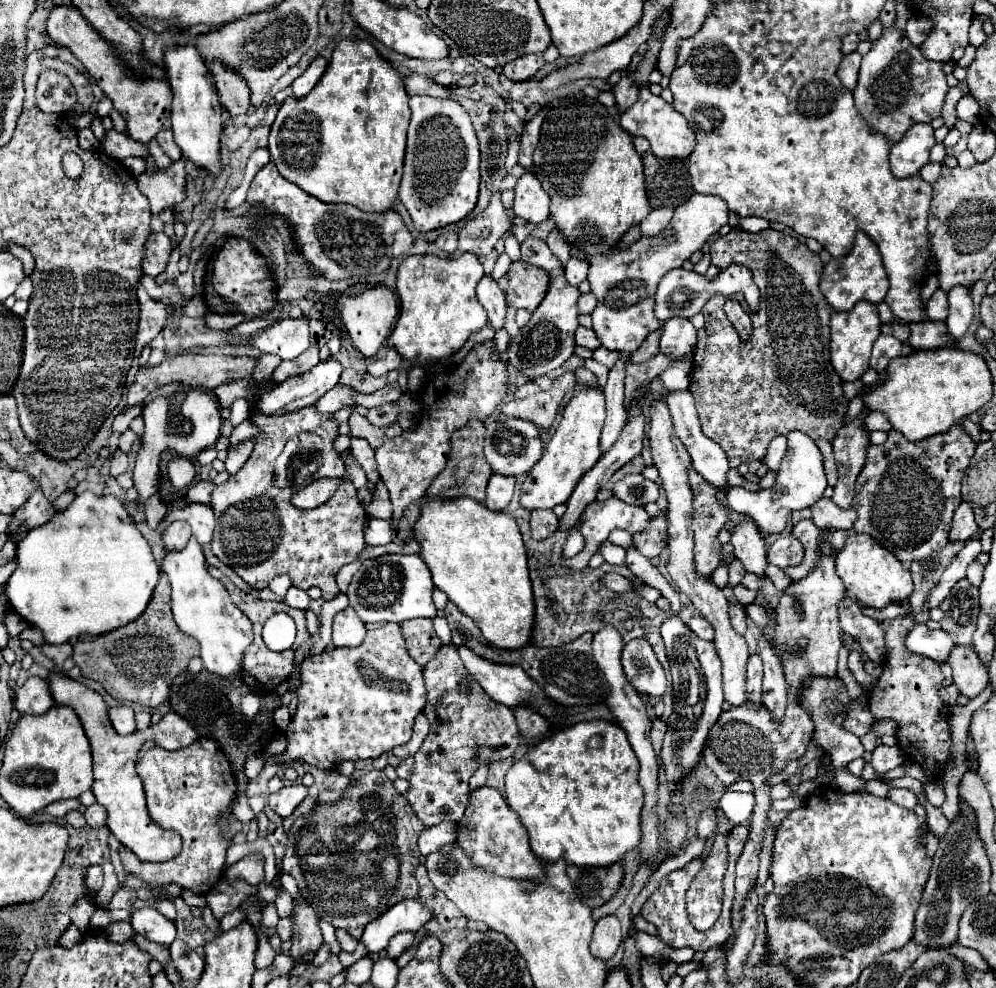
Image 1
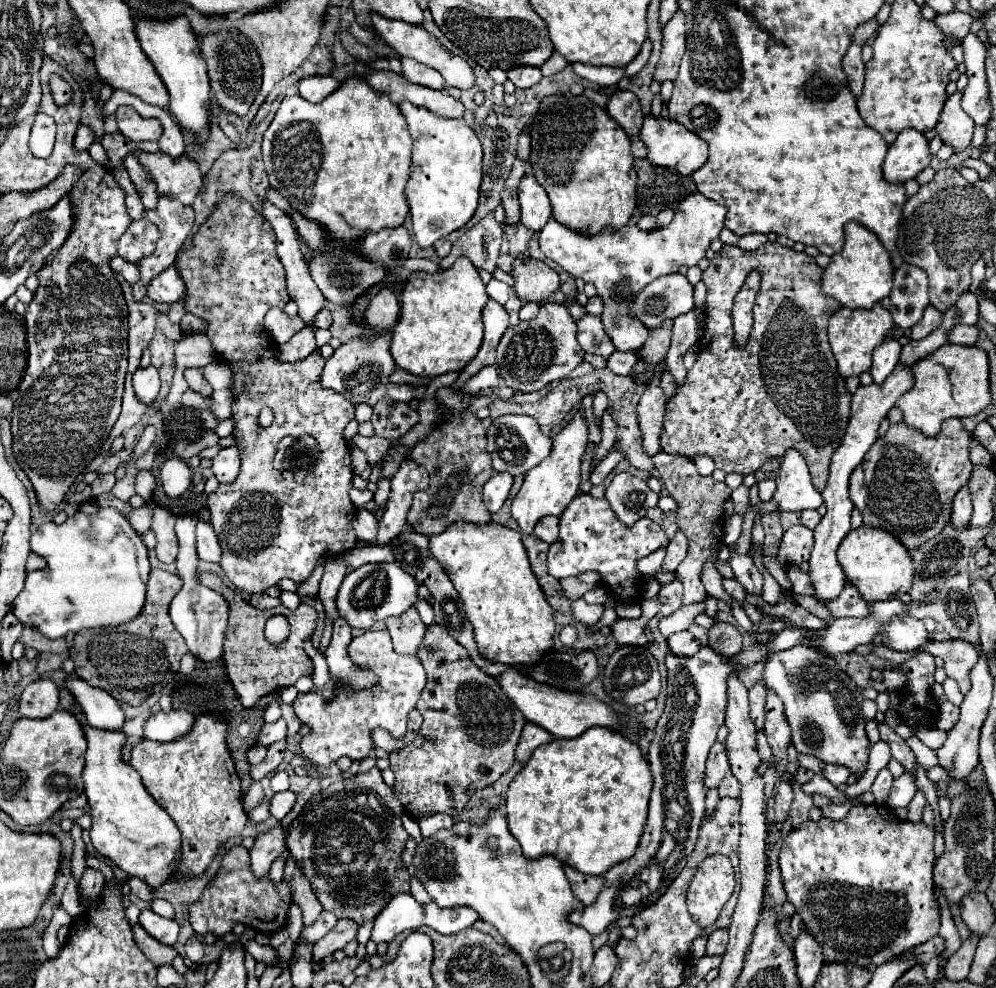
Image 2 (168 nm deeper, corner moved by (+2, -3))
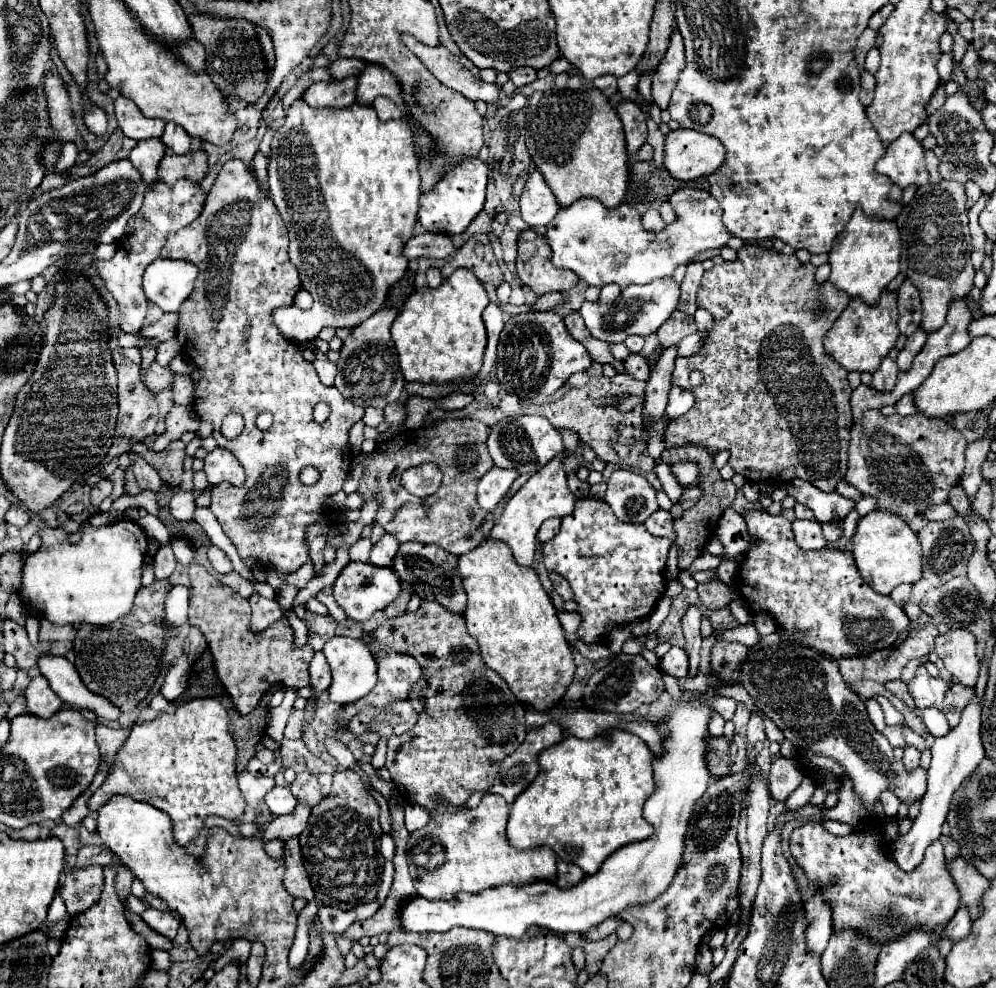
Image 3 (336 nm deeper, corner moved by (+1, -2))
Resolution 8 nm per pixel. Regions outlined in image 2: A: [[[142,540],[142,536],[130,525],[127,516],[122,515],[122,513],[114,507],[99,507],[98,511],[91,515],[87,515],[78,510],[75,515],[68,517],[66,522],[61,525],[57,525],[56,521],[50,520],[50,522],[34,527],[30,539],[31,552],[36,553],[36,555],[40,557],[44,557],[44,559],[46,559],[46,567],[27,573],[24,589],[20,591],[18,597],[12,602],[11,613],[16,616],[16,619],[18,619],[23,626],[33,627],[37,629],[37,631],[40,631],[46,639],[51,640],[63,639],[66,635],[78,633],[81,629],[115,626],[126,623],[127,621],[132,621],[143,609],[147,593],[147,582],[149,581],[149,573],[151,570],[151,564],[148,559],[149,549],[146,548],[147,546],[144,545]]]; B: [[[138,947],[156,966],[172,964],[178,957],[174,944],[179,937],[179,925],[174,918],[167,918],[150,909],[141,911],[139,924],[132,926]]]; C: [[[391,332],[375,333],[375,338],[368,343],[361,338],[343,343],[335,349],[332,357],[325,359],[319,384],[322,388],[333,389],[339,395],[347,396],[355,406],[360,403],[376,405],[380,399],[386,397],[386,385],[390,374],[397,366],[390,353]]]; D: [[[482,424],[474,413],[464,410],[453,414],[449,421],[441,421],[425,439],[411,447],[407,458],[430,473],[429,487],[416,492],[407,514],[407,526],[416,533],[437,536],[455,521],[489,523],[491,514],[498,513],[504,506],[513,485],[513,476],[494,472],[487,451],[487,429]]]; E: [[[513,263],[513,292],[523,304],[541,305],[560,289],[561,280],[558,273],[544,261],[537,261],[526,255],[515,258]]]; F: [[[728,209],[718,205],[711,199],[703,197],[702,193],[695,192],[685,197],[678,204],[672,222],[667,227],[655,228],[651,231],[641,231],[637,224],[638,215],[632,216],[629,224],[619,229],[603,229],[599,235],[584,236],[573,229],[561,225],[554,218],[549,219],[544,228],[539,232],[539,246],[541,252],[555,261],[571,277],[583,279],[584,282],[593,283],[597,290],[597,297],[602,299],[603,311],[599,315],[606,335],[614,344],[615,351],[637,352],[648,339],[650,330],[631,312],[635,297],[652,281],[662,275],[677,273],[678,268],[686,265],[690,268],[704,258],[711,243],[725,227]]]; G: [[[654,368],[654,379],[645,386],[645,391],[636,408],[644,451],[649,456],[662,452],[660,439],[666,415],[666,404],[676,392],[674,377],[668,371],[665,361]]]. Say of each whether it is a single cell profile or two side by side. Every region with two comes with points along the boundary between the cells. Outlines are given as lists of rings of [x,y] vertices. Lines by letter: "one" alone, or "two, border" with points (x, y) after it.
A: one
B: two, border (139, 923), (156, 940), (173, 946)
C: one
D: two, border (494, 472), (482, 487), (483, 502), (491, 513)
E: one
F: one
G: two, border (666, 368), (661, 372), (658, 384), (668, 399)

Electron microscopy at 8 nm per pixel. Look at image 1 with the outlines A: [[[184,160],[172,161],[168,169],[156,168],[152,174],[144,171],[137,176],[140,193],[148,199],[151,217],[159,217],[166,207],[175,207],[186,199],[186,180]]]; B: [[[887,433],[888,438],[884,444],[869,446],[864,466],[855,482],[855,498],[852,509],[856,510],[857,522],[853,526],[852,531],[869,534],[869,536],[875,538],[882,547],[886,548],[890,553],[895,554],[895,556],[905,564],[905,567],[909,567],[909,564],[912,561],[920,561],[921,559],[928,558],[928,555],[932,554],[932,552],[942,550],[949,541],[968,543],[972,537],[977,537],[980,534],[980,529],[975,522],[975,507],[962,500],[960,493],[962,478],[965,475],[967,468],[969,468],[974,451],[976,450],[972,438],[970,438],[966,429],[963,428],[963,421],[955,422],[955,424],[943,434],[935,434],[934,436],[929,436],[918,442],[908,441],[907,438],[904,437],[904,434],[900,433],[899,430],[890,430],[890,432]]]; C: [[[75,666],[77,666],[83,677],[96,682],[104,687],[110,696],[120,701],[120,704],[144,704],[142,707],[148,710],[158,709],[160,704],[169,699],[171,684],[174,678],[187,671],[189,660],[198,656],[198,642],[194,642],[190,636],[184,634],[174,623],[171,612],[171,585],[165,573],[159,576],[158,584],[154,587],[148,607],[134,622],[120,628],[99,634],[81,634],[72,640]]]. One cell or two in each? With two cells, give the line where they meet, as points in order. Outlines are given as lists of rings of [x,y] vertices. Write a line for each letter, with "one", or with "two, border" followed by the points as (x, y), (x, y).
A: one
B: two, border (962, 500), (953, 510), (948, 533), (949, 540)
C: one

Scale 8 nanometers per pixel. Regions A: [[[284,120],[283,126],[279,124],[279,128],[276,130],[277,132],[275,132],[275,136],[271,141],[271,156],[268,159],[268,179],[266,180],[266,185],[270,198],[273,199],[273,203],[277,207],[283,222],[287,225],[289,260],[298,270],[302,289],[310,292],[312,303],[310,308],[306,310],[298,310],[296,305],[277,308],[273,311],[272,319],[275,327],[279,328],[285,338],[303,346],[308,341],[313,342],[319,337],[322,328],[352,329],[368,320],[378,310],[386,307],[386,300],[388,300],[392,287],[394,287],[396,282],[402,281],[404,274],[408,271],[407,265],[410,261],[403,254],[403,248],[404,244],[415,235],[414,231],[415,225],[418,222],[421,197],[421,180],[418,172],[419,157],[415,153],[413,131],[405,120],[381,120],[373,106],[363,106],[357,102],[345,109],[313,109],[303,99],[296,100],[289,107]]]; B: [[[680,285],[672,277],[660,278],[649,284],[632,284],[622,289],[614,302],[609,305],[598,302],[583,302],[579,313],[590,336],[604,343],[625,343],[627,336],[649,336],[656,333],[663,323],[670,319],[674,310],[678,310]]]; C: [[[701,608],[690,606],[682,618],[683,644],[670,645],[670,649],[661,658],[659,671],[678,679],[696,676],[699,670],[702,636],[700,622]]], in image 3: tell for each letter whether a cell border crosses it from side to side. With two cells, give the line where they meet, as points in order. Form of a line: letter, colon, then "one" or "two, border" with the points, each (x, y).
A: one
B: one
C: two, border (682, 644), (681, 647), (687, 656), (688, 673), (690, 676)

